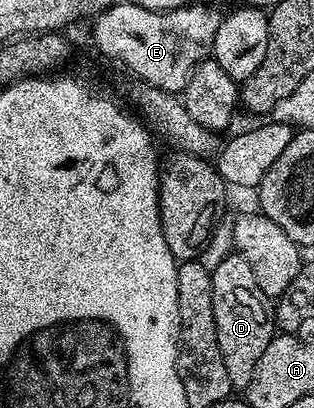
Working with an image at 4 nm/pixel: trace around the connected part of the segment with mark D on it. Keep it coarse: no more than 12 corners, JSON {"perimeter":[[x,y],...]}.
{"perimeter":[[252,266],[211,271],[220,354],[245,390],[276,334]]}

